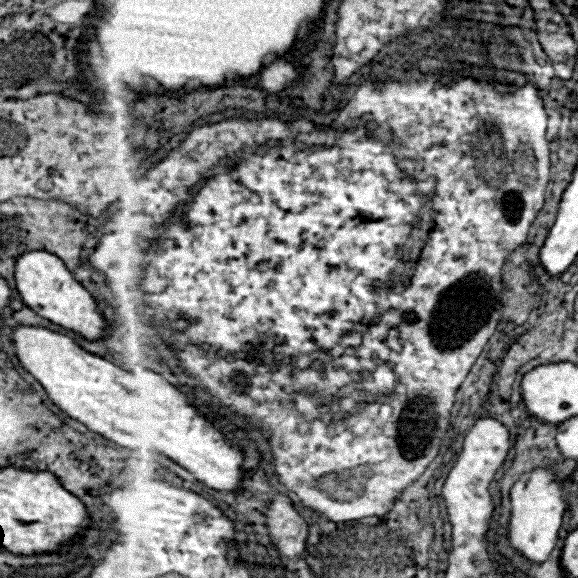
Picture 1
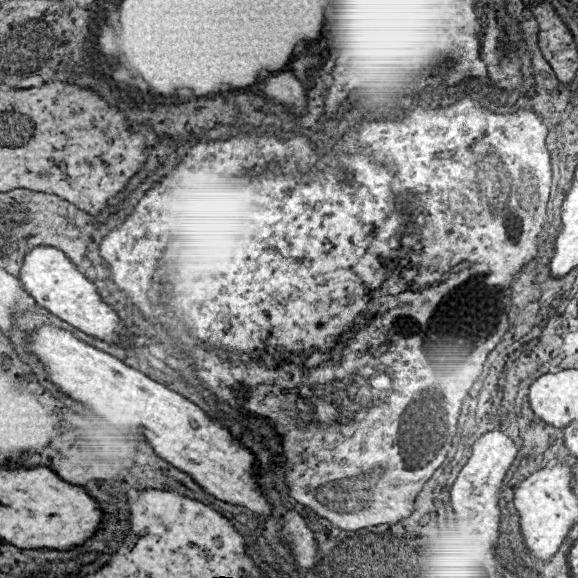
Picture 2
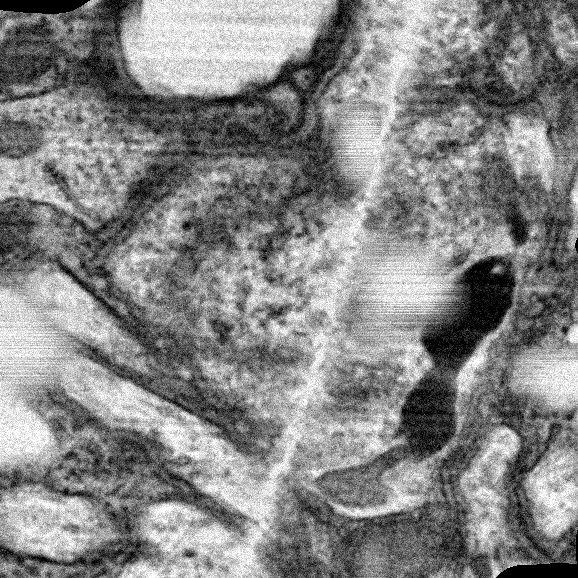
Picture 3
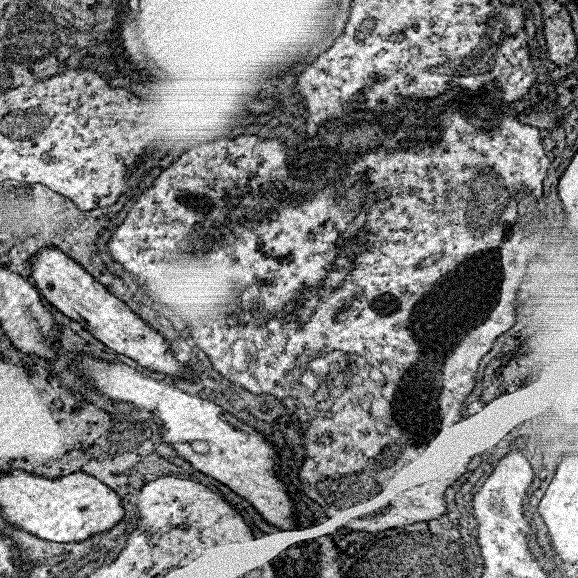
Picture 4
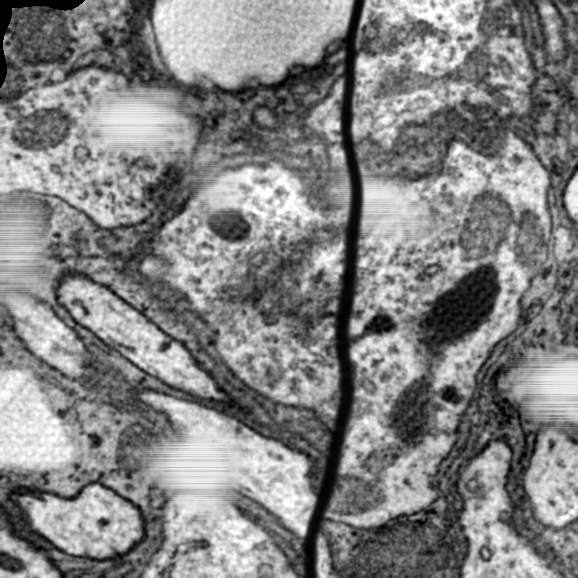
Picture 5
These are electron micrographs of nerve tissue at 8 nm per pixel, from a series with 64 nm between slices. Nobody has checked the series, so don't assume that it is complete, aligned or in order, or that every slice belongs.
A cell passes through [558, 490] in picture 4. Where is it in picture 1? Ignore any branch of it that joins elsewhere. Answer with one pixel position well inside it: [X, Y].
[538, 502]

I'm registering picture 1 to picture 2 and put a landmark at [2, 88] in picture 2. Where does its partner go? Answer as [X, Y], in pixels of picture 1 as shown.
[2, 98]

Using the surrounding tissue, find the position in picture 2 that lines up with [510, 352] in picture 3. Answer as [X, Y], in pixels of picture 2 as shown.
[507, 361]

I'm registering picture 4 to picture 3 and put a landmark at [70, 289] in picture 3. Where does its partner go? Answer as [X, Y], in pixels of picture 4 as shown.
[65, 268]

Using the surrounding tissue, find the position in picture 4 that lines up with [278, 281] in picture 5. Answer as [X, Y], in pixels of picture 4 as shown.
[250, 260]

